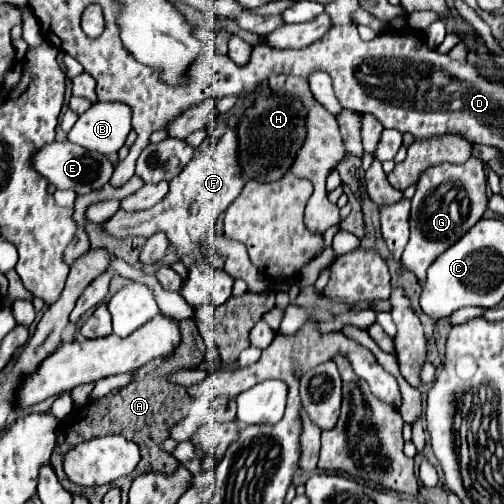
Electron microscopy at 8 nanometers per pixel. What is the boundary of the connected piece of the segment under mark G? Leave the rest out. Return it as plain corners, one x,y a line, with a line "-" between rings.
469,158
463,164
443,162
439,166
427,168
419,182
415,196
411,200
411,238
401,256
401,264
411,270
421,284
425,284
425,270
429,264
453,246
487,210
487,180
483,172
483,162

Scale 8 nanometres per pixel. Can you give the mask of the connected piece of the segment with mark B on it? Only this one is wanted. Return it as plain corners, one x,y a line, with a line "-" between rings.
97,102
79,116
69,132
69,142
99,154
113,154
131,132
131,108
119,102

